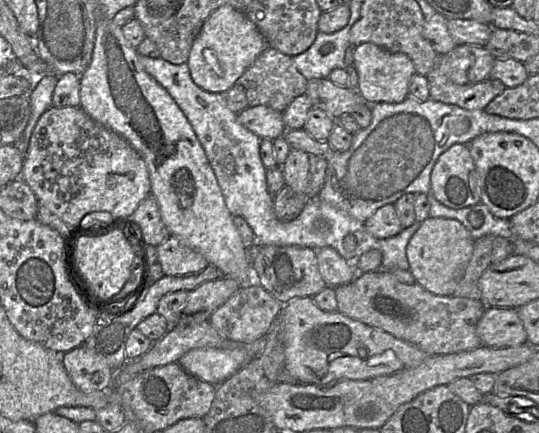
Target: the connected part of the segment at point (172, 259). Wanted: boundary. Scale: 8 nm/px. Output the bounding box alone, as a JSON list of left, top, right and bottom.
[156,236,209,276]

